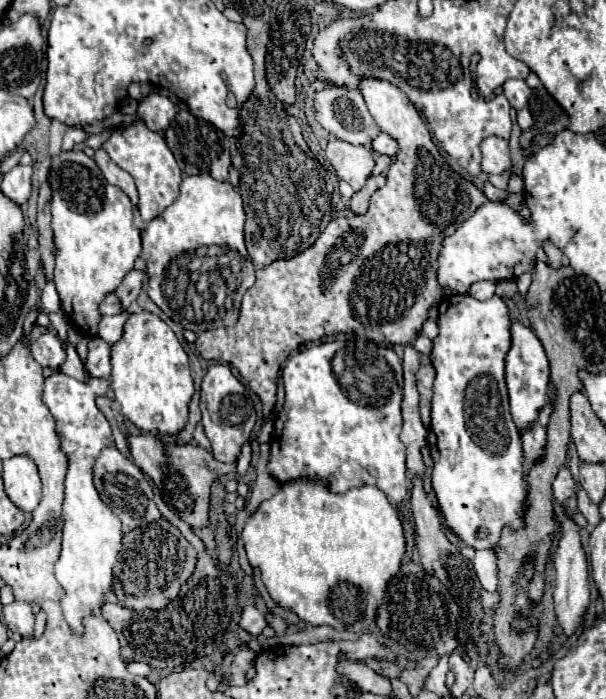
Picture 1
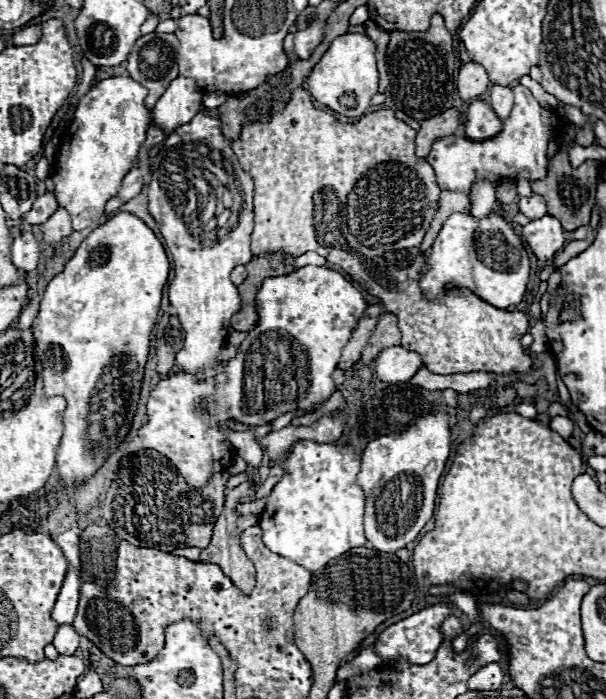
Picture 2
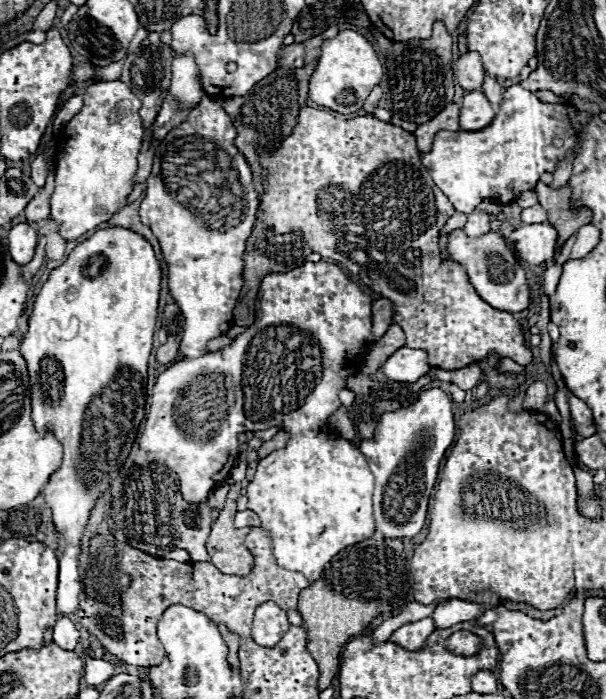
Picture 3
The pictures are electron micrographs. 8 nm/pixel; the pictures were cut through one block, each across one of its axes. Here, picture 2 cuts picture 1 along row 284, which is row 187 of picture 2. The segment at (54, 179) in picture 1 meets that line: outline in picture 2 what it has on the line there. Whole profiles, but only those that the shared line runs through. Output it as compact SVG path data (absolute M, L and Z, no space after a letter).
M130 76L100 80L96 88L78 102L70 134L66 134L60 154L54 162L54 194L62 208L72 216L74 230L84 230L104 216L104 206L116 196L120 180L130 172L146 130L150 126L150 110L144 104L148 88Z

